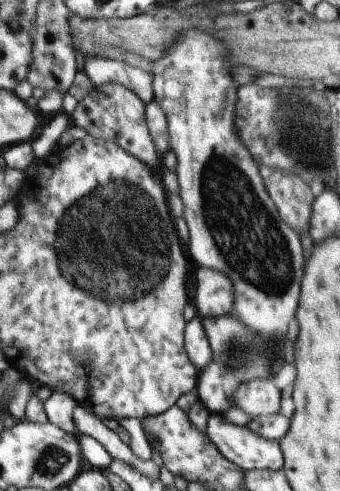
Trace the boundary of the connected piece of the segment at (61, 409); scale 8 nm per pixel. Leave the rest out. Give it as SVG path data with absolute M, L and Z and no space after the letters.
M52 391L42 403L47 421L63 427L67 434L78 434L73 422L73 410L79 405L69 391Z

